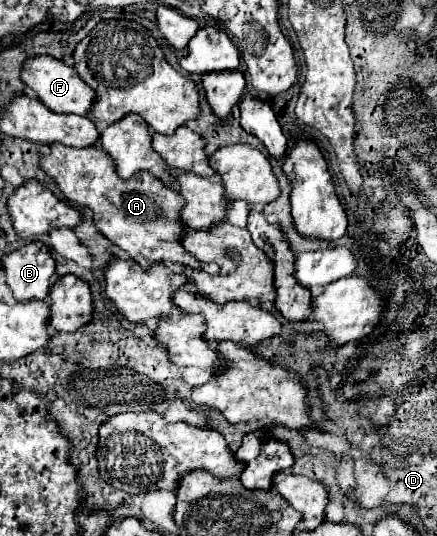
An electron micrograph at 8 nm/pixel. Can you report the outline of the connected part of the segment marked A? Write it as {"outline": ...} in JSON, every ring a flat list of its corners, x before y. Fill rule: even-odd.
{"outline":[[50,146,50,154,42,154,42,170,54,178,62,194,78,204,80,208,90,208,94,212,96,228,116,246,126,250,142,268,154,262,172,262,182,268,204,270,208,274,218,274,220,266,204,264,196,260,182,246,182,236,186,232,182,224,180,210,184,208,184,198,174,192,168,184,160,182,148,172,140,172,128,180,120,178,114,160,100,148,70,148,70,146]]}

